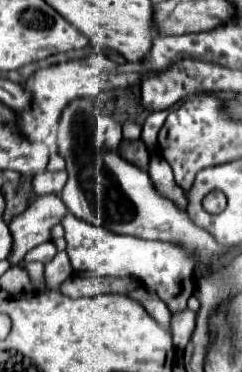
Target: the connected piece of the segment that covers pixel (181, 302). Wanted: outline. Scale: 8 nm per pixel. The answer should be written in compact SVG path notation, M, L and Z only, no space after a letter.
M67 214L63 218L63 228L67 240L67 254L77 274L135 276L149 290L153 290L169 306L171 312L179 312L187 308L187 298L195 292L195 278L193 278L195 262L191 262L191 254L187 254L187 250L179 250L175 242L141 240L133 236L113 234L105 228L91 226L89 222L75 218L73 214Z

